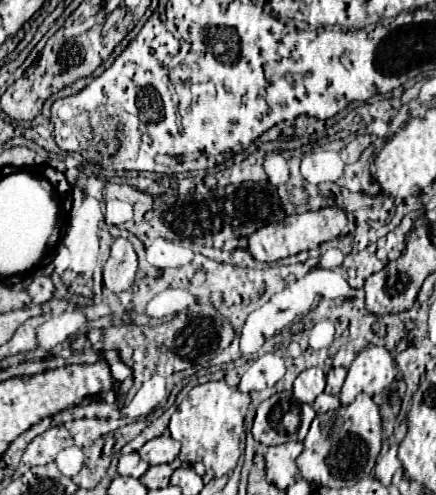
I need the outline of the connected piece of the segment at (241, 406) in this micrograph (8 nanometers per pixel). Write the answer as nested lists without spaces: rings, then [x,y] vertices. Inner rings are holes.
[[[208,382],[208,384],[202,384],[202,386],[194,386],[188,392],[188,396],[182,400],[178,410],[172,414],[170,426],[168,426],[170,432],[172,432],[172,438],[182,444],[180,460],[192,462],[192,464],[202,462],[206,466],[206,474],[210,478],[228,476],[236,468],[236,462],[241,456],[240,438],[245,436],[244,416],[246,416],[248,406],[250,406],[250,396],[240,392],[238,388],[230,388],[226,382]]]

